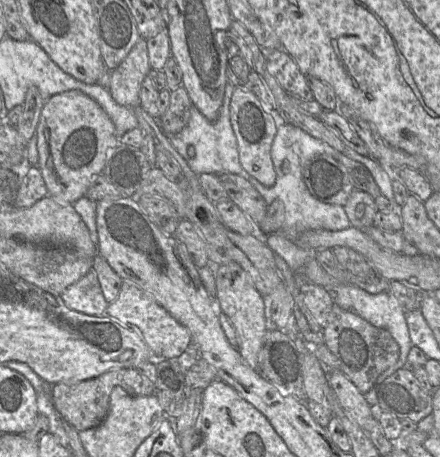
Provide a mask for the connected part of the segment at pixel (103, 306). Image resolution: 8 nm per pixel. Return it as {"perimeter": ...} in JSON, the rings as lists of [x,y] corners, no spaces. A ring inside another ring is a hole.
{"perimeter":[[[92,269],[60,296],[69,309],[91,316],[105,316],[109,305]]]}

